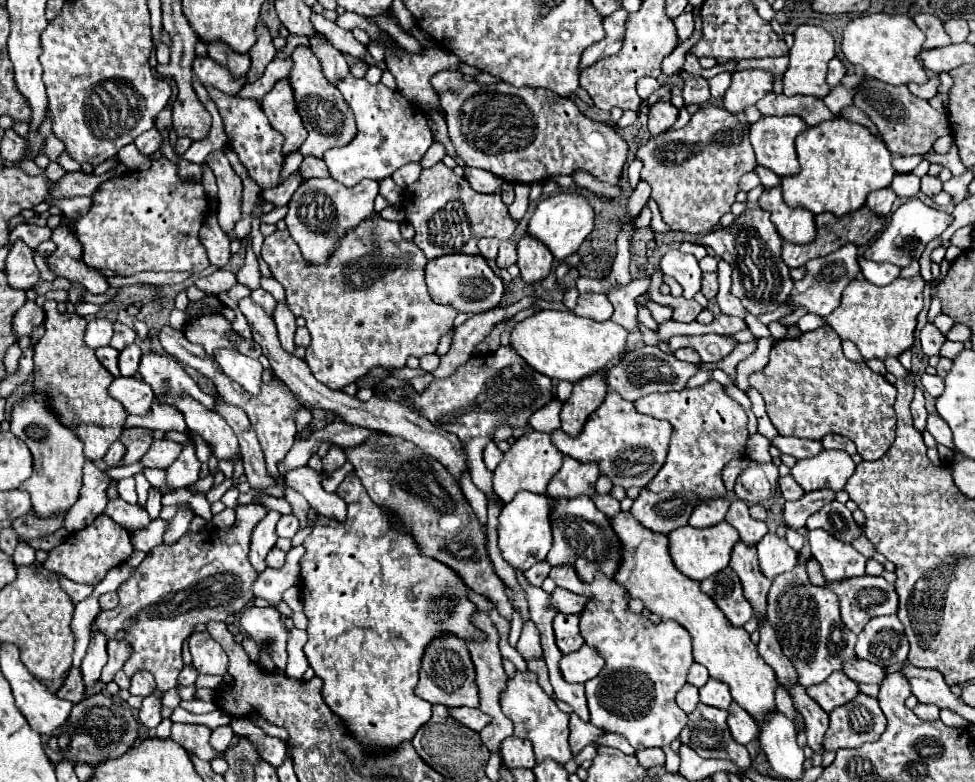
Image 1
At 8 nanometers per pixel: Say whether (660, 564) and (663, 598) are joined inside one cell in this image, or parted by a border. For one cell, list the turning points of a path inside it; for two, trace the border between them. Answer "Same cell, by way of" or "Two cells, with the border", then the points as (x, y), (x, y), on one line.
Same cell, by way of (663, 581)

